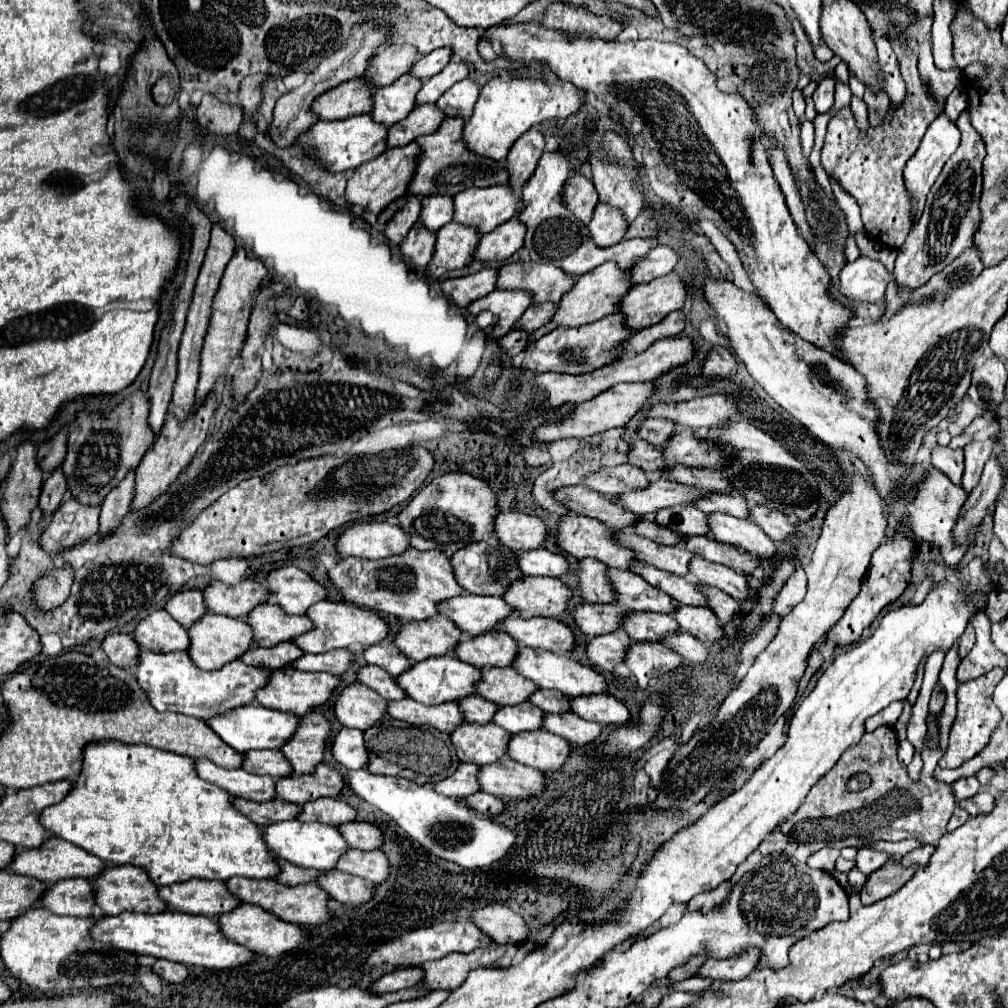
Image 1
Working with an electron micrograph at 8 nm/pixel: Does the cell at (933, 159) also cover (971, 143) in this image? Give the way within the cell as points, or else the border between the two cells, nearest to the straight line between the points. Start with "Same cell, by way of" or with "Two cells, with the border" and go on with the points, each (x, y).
Two cells, with the border (914, 226), (921, 220), (930, 191), (933, 189), (938, 175), (942, 172), (945, 162), (950, 159), (959, 147), (961, 133), (955, 123)

